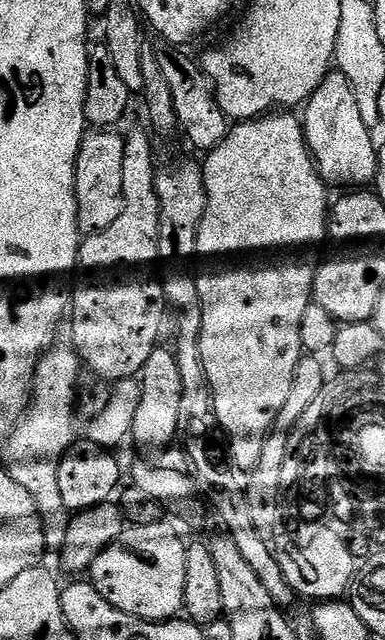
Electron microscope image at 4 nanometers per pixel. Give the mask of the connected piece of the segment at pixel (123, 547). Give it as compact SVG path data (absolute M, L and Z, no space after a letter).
M166 520L152 525L133 525L124 528L120 535L105 551L93 559L89 570L89 584L117 611L125 611L125 615L136 617L142 621L170 621L184 612L185 599L185 559L188 542L179 538L179 533Z

